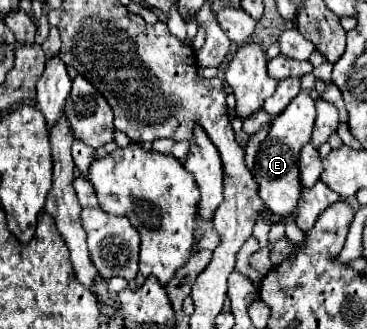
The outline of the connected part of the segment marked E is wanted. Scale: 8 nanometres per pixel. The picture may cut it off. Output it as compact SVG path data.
M300 91L288 107L270 123L268 137L260 145L254 161L254 177L258 183L258 197L264 201L266 209L270 209L274 215L290 215L296 209L298 197L302 193L300 185L300 163L298 155L302 145L306 145L312 137L314 127L314 101L306 91Z

